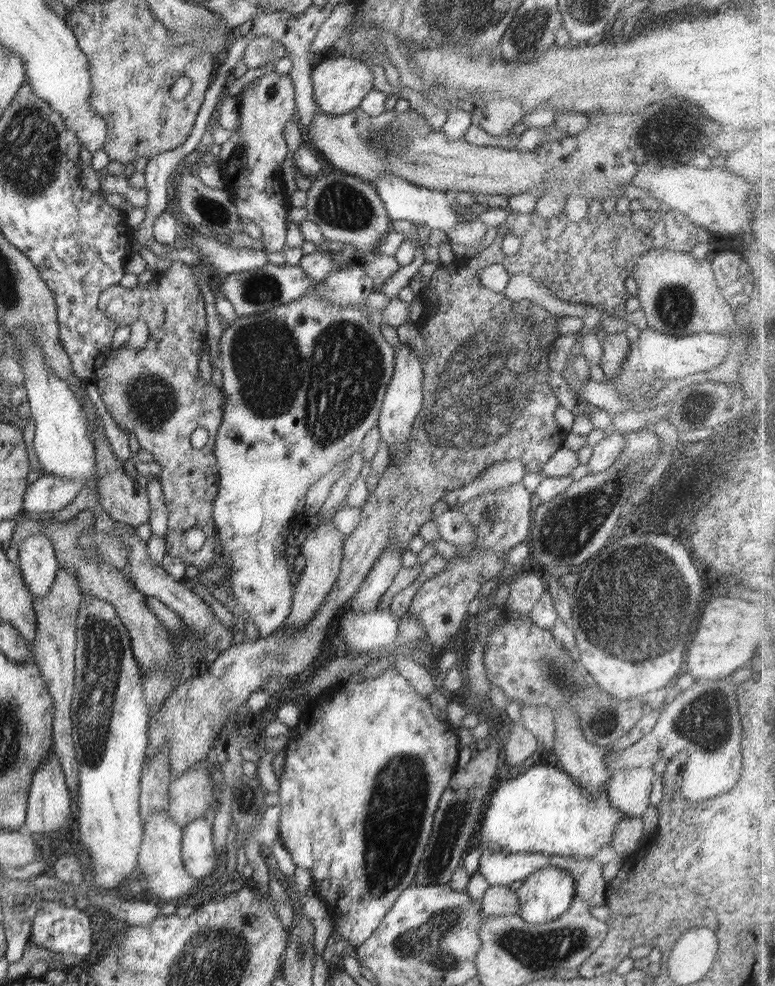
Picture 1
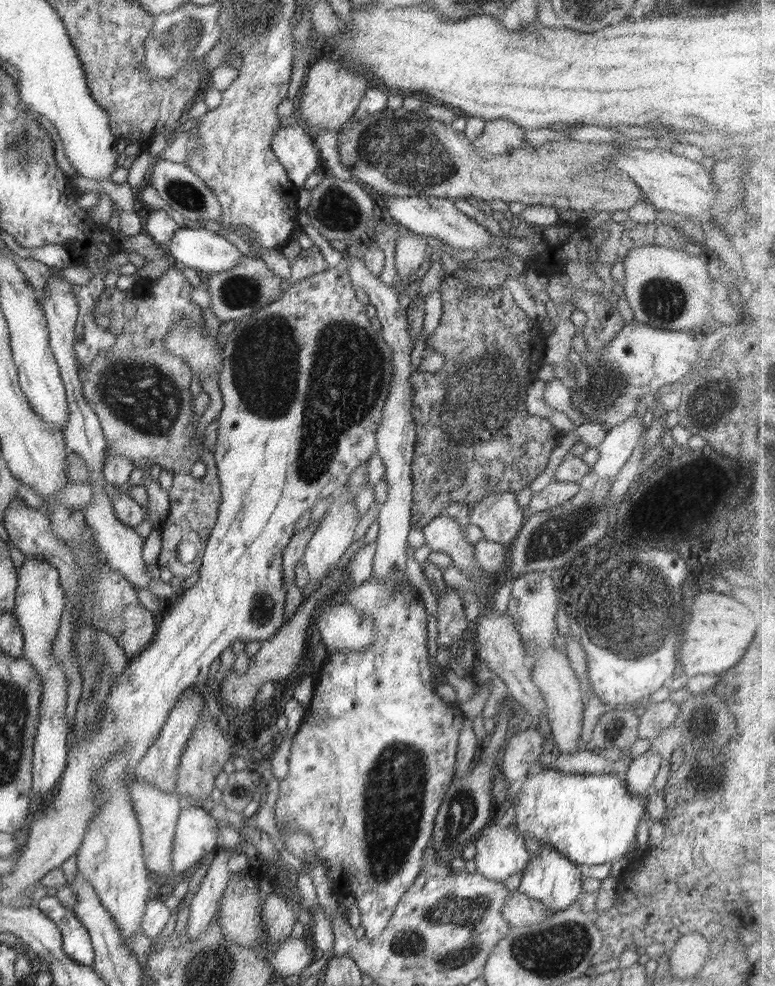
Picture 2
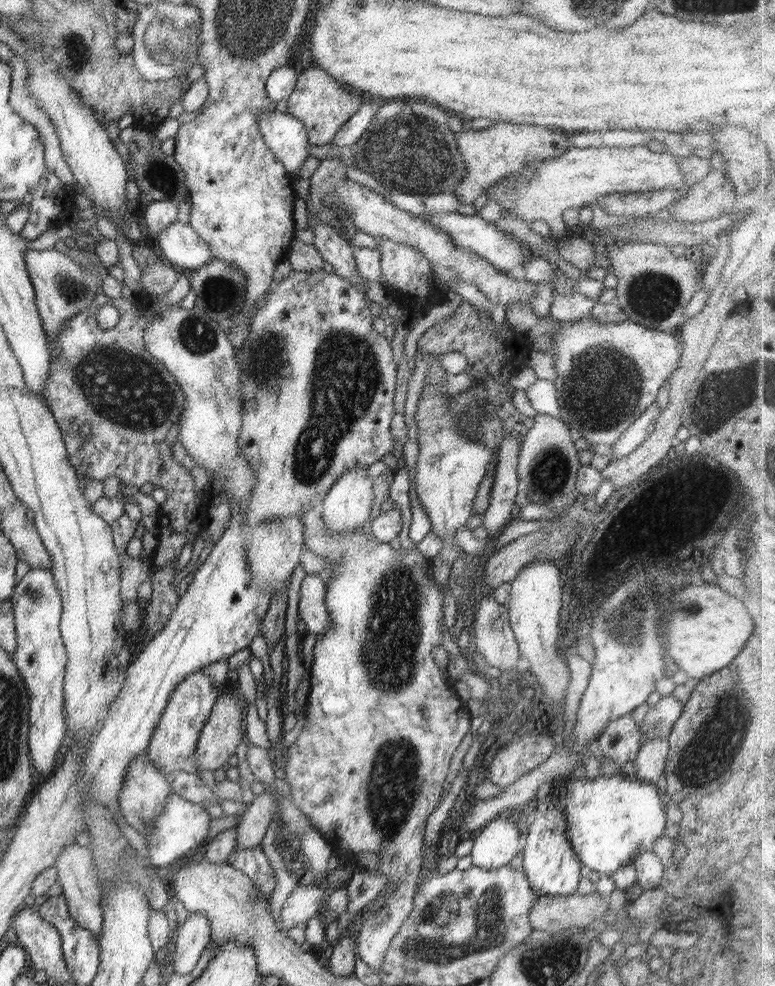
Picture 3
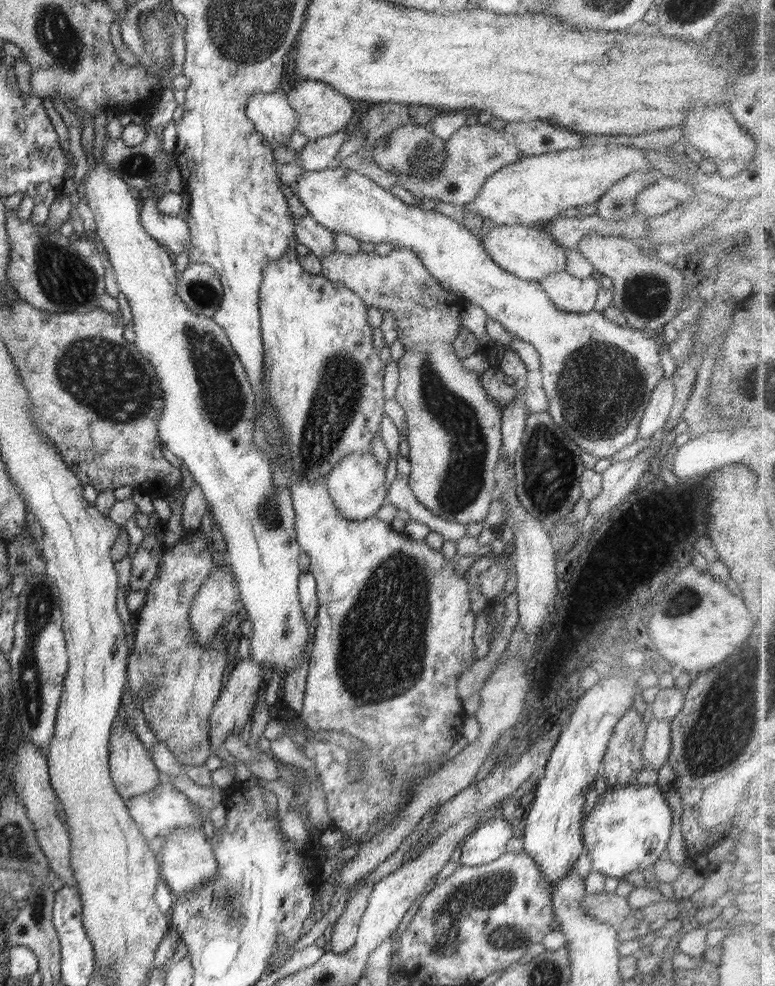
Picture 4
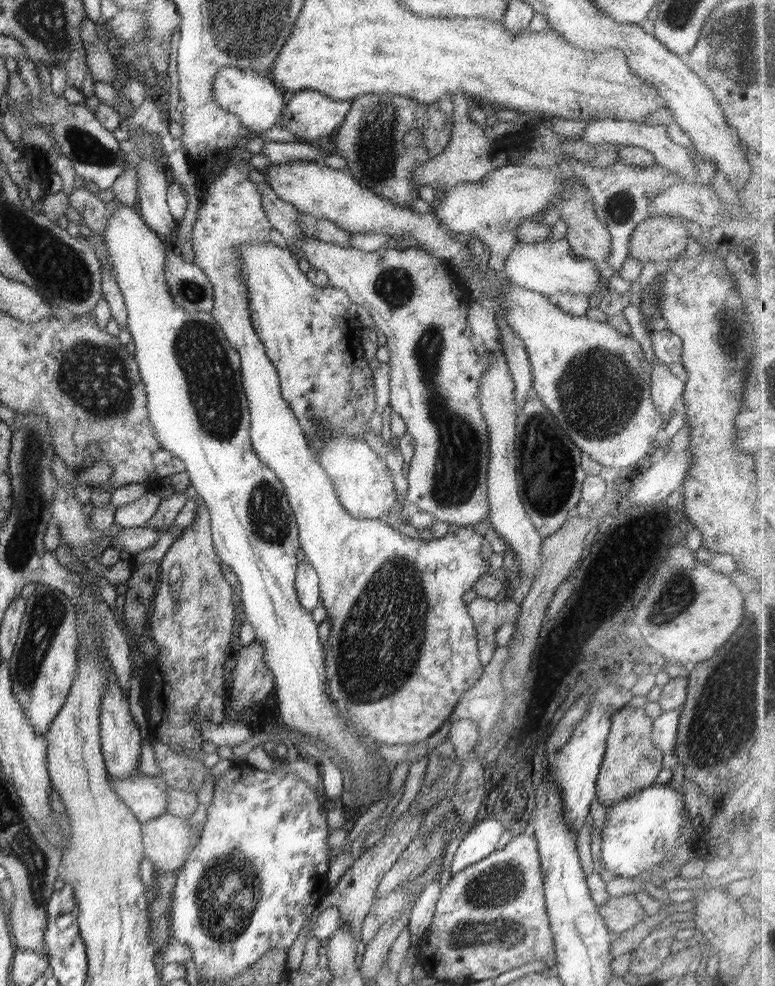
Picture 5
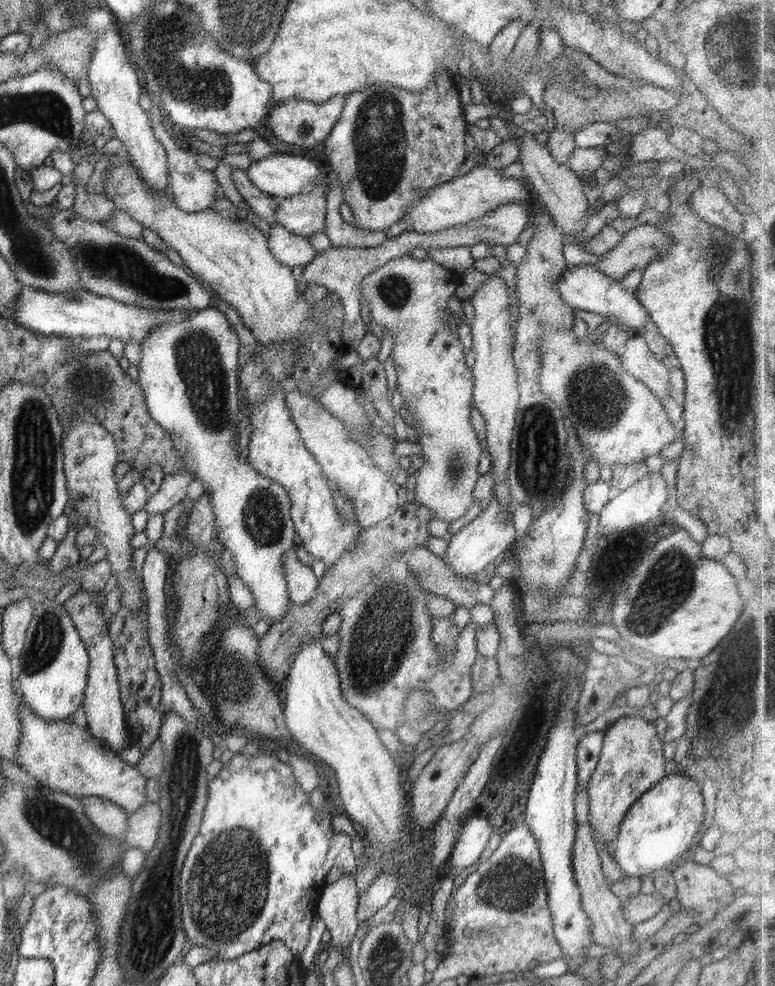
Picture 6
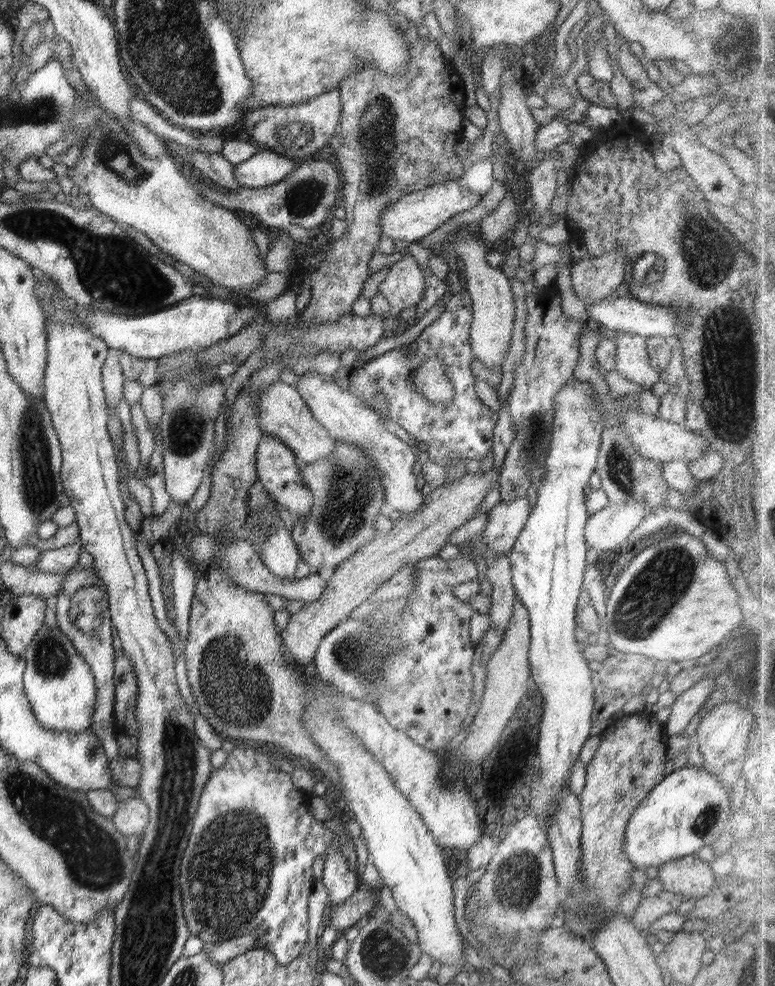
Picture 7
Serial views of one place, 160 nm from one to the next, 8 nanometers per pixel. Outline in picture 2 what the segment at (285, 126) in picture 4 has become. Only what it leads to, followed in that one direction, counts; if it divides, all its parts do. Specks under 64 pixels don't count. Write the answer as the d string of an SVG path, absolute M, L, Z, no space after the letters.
M301 123L297 126L279 126L270 144L272 152L296 187L302 189L310 174L321 171L318 147Z

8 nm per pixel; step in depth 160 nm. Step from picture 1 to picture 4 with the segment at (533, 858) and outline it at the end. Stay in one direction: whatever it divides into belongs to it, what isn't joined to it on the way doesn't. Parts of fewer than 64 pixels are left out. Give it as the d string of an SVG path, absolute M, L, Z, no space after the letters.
M508 817L505 820L485 820L483 823L460 846L460 863L463 866L490 864L507 852L508 840L514 836Z

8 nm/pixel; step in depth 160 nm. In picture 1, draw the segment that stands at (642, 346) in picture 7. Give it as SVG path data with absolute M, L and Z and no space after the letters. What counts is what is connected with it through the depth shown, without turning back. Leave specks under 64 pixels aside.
M614 431L611 435L605 436L599 443L594 445L593 454L588 464L589 474L600 473L606 471L616 459L619 459L620 453L624 451L624 447L629 436Z

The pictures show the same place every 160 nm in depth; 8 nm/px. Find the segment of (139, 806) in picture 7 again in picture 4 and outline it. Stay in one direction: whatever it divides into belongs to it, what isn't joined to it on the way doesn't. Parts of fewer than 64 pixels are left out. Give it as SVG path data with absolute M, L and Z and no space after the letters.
M203 828L174 830L167 841L157 859L160 862L161 878L174 897L181 897L190 891L195 891L200 885L213 879L218 868L218 861L214 857L211 842L206 840Z

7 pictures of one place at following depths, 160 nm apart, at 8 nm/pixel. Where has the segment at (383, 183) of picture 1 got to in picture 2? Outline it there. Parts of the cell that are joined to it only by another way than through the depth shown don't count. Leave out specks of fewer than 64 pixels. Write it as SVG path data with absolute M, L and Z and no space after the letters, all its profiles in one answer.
M388 194L384 196L384 202L381 203L381 206L397 224L405 226L409 231L421 237L434 236L440 242L445 242L453 248L474 250L478 253L492 244L490 242L491 232L467 214L460 212L453 203L453 199L434 196L402 197Z

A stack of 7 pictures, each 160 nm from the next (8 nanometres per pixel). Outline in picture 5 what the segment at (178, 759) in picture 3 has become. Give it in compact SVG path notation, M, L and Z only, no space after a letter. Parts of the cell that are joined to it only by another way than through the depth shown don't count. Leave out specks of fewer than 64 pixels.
M202 499L197 500L195 517L191 525L175 539L169 551L158 563L159 582L151 602L147 625L149 636L158 646L159 653L152 656L142 677L146 718L150 734L156 740L169 744L180 754L198 754L201 752L201 744L204 740L193 722L193 716L202 715L214 724L220 724L226 720L224 711L226 697L223 689L224 662L234 636L232 632L234 632L236 614L234 600L232 600L233 586L222 575L221 558L213 545L209 510Z

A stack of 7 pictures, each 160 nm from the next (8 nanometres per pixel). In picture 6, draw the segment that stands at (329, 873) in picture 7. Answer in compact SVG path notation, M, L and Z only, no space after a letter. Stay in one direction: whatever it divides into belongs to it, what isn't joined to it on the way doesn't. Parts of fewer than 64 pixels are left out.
M342 874L332 884L326 884L315 905L316 917L322 918L330 931L334 949L350 950L350 942L360 931L357 914L359 892L355 876Z

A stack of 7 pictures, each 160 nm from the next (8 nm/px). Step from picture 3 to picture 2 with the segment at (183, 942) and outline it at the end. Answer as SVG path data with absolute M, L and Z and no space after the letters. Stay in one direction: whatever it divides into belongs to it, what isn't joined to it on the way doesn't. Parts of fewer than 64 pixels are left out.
M218 846L212 860L209 862L208 871L201 880L198 891L190 902L190 913L188 914L188 925L185 934L194 941L200 933L204 933L208 923L214 919L222 900L224 889L231 874L228 871L228 858L230 850Z

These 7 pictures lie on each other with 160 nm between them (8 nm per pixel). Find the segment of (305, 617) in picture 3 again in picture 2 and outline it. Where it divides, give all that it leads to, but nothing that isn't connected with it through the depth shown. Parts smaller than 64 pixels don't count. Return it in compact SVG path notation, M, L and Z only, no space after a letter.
M345 602L322 606L314 626L328 652L364 650L370 646L375 633L373 618L356 612Z

